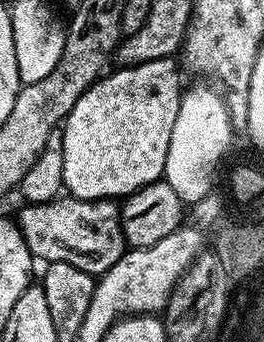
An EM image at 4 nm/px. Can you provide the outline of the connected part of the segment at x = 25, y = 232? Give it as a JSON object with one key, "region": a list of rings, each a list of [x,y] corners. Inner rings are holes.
{"region":[[[59,196],[52,202],[32,202],[23,207],[16,215],[18,230],[35,259],[46,258],[47,263],[72,264],[72,268],[80,268],[80,272],[101,276],[128,249],[122,231],[122,212],[117,201]]]}

